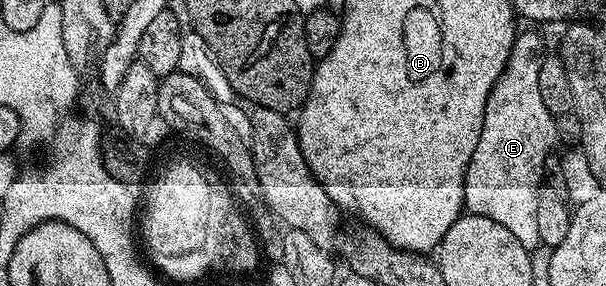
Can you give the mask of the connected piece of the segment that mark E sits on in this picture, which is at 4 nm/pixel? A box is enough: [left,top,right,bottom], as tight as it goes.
[464,30,558,253]

